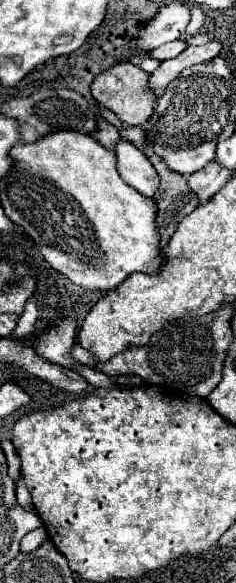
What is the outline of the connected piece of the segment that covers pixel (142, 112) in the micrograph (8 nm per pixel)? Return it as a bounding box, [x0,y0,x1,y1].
[91,62,157,126]

